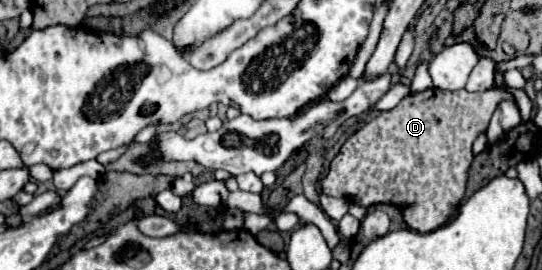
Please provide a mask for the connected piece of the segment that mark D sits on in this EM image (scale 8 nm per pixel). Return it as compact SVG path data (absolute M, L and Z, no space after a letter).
M491 87L481 93L469 93L465 89L427 89L411 93L397 107L389 111L379 111L375 119L367 121L361 129L347 137L341 151L333 157L327 175L319 181L321 191L331 197L349 199L351 203L357 203L361 207L373 207L377 203L395 205L401 211L403 221L411 229L421 233L435 231L437 227L447 223L457 203L463 199L467 169L473 161L471 145L477 139L477 135L487 131L489 119L501 101L515 101L515 97L513 93L501 87Z

